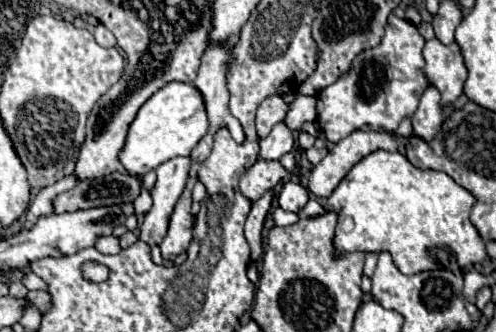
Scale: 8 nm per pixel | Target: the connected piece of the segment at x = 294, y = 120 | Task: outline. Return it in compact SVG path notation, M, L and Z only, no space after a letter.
M297 95L297 99L289 107L291 109L289 109L284 122L293 131L297 131L305 121L315 121L315 117L317 117L317 113L315 113L315 97Z

